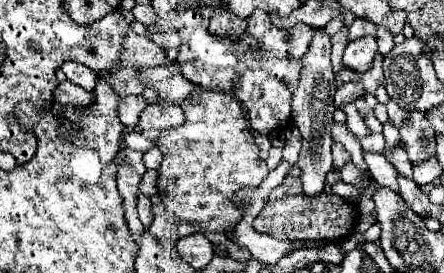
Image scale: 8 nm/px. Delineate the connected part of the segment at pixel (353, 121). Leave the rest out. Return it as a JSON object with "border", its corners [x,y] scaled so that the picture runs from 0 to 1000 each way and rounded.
{"border":[[[795,377],[768,385],[768,407],[782,421],[777,458],[786,465],[786,480],[791,480],[795,495],[804,495],[804,502],[822,502],[822,495],[831,495],[827,465],[822,465],[822,451],[818,451],[818,436],[813,436],[813,421],[809,421],[804,392],[795,392]]]}

